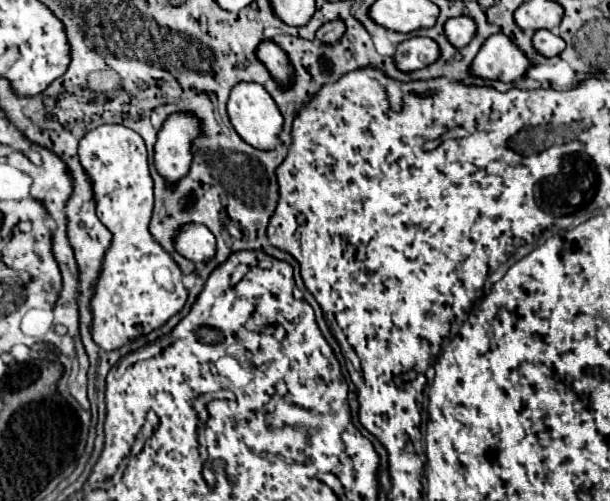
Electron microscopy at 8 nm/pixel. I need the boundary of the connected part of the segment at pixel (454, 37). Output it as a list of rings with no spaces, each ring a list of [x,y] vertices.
[[[453,17],[445,23],[445,37],[455,49],[463,49],[475,37],[475,21],[469,17]]]

